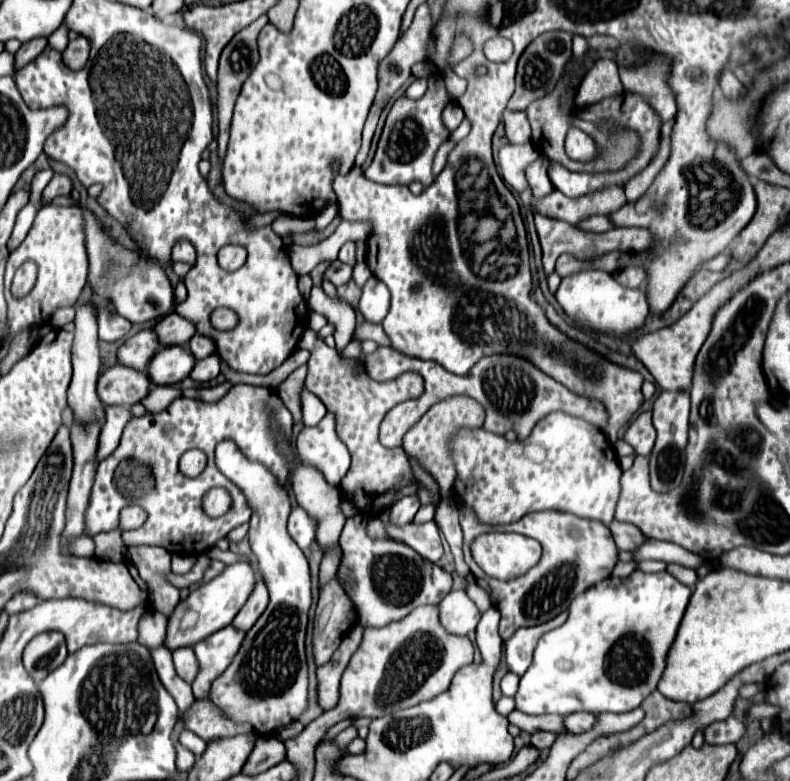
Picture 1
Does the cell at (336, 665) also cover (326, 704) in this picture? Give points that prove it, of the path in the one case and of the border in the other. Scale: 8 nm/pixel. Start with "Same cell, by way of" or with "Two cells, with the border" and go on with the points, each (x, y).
Same cell, by way of (333, 685)

